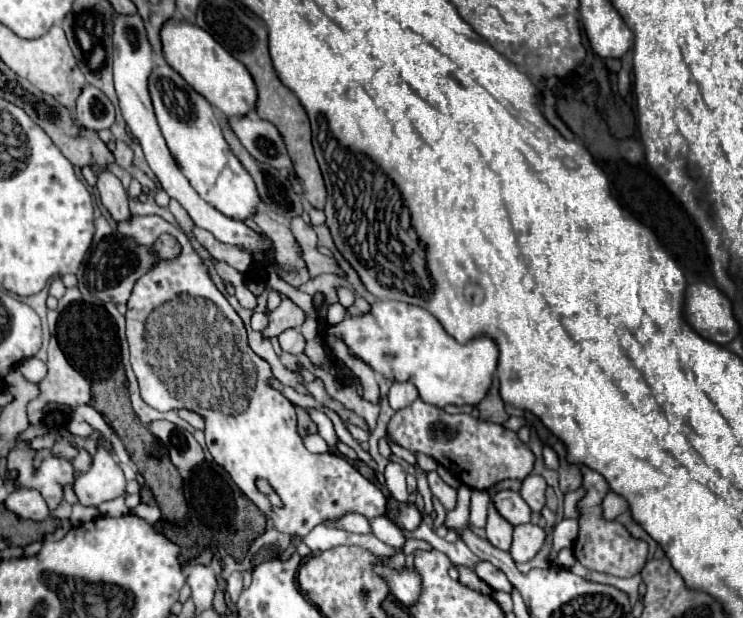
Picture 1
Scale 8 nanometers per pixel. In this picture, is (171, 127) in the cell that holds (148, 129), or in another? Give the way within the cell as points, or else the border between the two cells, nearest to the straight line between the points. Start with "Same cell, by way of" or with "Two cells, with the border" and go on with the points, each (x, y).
Two cells, with the border (156, 62), (148, 77), (148, 91), (159, 128), (179, 170), (189, 180), (195, 192), (205, 200)

